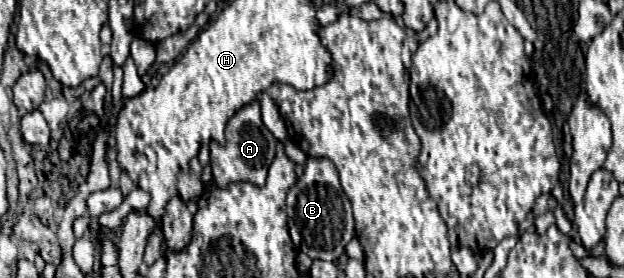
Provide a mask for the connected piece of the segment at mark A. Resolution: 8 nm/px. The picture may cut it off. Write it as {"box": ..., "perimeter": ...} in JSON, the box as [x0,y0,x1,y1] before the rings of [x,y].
{"box":[210,99,276,187],"perimeter":[[[260,99],[242,107],[226,125],[226,143],[220,145],[218,141],[210,141],[210,167],[214,175],[214,183],[218,187],[226,187],[232,181],[248,181],[254,185],[266,183],[268,167],[274,159],[276,149],[274,135],[264,127],[260,117]]]}

